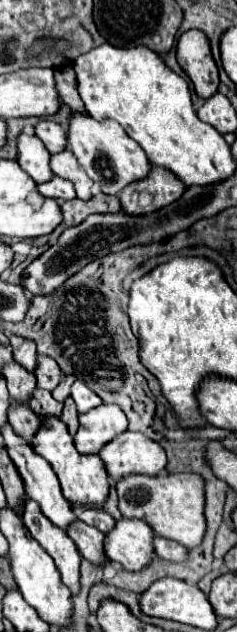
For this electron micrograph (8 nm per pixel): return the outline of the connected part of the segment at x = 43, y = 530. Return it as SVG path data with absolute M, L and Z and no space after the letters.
M29 499L25 505L23 523L31 531L33 539L37 539L37 543L53 557L55 567L61 573L63 585L75 597L79 593L79 565L83 559L79 555L75 543L67 537L65 531L61 531L59 527L49 523L49 519L41 513L39 505L33 499Z

